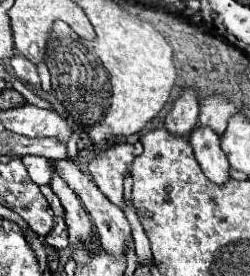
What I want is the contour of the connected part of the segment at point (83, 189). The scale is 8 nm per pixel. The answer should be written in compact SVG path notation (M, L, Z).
M50 161L50 163L56 165L56 171L60 173L60 177L64 177L64 181L66 181L66 183L76 191L76 195L82 199L86 211L90 213L92 223L96 225L98 237L100 237L100 241L102 241L102 247L104 247L108 253L112 253L114 257L126 255L126 249L124 249L124 247L126 247L126 243L128 243L132 237L130 237L130 223L128 223L128 219L124 217L122 209L116 207L114 203L110 203L110 201L100 193L100 189L98 189L96 183L92 181L92 177L84 175L72 161Z

